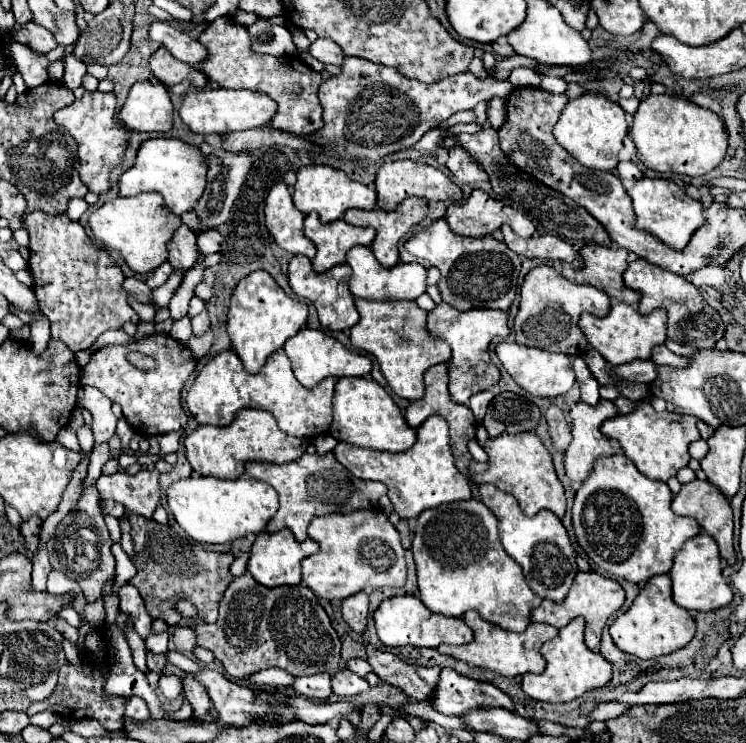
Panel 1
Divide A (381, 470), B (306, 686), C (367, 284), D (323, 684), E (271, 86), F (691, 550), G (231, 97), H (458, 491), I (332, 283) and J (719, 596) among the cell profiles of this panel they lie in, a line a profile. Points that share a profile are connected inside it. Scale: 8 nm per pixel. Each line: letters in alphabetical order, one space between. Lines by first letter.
A H
B D
C
E
F J
G
I

